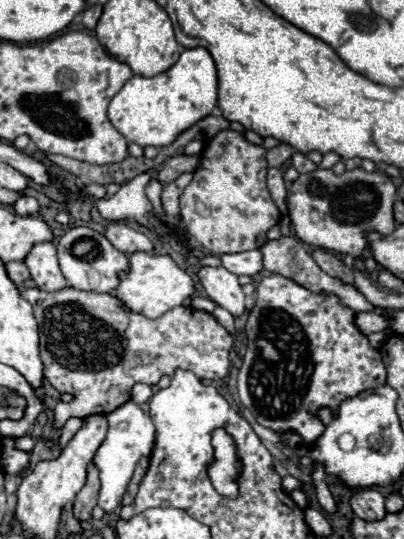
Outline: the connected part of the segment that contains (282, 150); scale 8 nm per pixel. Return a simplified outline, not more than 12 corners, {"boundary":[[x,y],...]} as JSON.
{"boundary":[[278,143],[268,151],[268,167],[282,167],[294,149]]}

